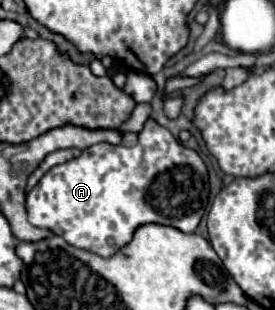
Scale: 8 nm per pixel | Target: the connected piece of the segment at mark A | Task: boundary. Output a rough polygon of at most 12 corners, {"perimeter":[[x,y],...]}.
{"perimeter":[[154,119],[28,193],[32,225],[110,257],[146,223],[194,233],[208,169]]}

